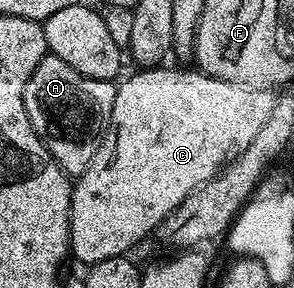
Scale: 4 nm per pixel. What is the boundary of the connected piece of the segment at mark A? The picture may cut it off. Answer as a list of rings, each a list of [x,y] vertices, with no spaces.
[[[49,54],[32,70],[32,78],[24,86],[24,110],[28,110],[32,130],[36,130],[40,142],[44,142],[67,176],[82,176],[88,170],[88,162],[96,158],[96,150],[100,150],[100,142],[110,125],[117,89],[115,81],[88,78],[72,70],[68,62]]]

